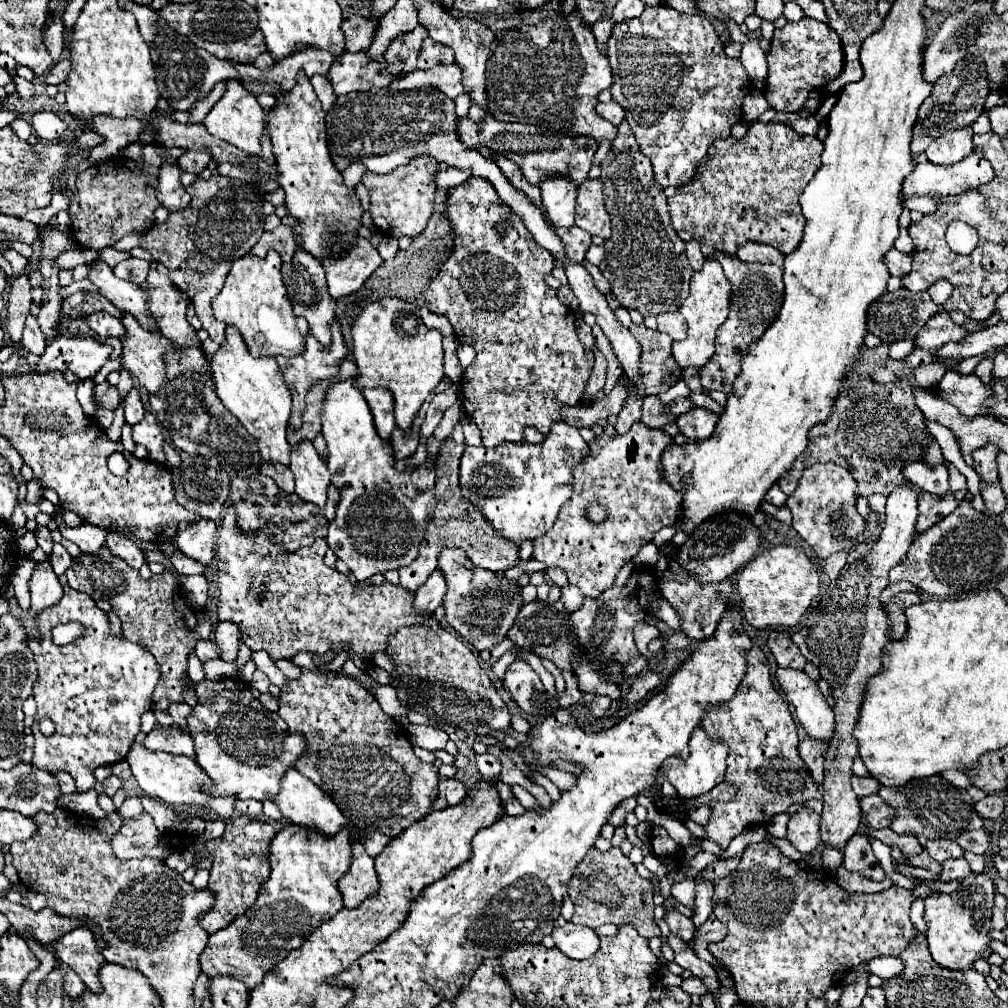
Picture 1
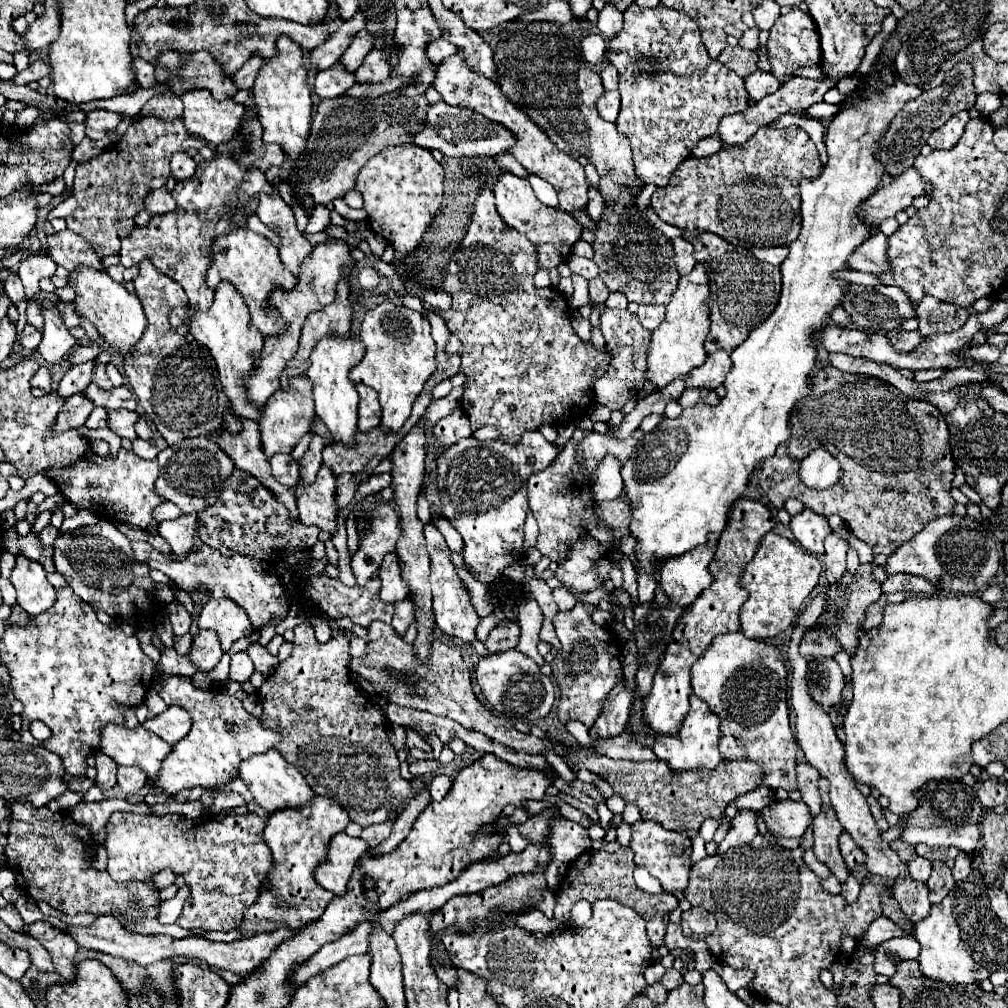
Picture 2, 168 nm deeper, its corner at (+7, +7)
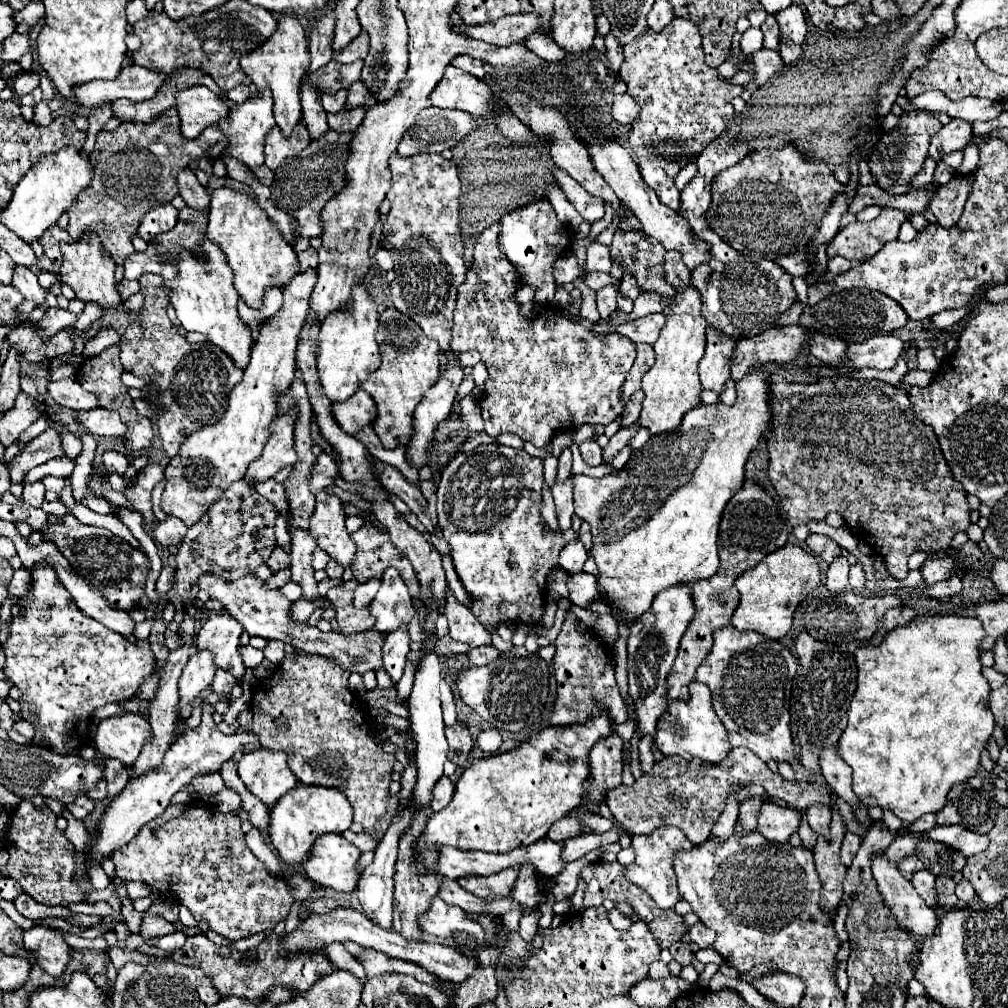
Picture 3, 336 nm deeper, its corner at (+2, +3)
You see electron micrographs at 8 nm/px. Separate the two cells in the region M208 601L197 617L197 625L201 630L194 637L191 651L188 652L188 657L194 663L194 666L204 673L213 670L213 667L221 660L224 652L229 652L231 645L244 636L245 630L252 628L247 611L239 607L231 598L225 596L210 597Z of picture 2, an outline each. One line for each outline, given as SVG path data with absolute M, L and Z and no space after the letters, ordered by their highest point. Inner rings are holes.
M210 597L208 601L200 610L197 625L200 629L213 630L219 636L223 653L227 653L245 630L252 628L251 620L247 611L231 598Z
M201 629L193 639L189 659L198 670L207 673L213 670L224 655L219 636L211 629Z

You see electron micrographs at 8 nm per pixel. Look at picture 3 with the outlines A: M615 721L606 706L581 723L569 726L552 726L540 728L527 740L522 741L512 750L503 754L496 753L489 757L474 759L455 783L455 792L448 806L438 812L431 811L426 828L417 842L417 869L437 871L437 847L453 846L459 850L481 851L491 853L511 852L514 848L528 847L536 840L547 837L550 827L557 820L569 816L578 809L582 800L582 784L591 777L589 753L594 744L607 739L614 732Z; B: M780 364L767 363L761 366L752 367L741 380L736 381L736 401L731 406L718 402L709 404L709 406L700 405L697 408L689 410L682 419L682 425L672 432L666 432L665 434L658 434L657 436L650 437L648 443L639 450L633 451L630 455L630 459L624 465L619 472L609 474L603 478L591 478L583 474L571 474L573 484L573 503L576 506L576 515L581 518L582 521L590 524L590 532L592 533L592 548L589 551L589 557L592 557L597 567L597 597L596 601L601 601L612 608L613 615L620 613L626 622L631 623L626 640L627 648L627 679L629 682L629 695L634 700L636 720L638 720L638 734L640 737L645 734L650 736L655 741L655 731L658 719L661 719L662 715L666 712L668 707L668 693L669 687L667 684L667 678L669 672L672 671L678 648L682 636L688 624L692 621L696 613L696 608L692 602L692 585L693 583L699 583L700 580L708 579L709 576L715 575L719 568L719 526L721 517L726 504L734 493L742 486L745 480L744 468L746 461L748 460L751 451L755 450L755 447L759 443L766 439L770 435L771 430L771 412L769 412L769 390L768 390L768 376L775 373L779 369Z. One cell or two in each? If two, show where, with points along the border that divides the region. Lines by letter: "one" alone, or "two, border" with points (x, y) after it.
A: one
B: two, border (692, 583), (671, 586), (662, 590), (652, 600), (650, 607), (631, 623)

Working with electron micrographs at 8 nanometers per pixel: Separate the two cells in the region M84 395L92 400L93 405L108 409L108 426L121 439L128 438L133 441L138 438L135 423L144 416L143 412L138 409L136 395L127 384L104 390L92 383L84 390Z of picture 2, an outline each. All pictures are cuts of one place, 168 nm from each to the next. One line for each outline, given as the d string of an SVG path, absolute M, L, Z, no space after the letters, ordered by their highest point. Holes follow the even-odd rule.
M92 383L84 390L84 395L92 400L93 405L105 407L108 410L124 409L136 411L139 408L136 395L127 384L104 390L99 388L97 384Z
M108 410L108 416L108 426L110 426L116 435L121 437L121 439L128 438L129 440L133 441L138 438L135 431L135 423L138 423L139 419L144 418L141 410Z

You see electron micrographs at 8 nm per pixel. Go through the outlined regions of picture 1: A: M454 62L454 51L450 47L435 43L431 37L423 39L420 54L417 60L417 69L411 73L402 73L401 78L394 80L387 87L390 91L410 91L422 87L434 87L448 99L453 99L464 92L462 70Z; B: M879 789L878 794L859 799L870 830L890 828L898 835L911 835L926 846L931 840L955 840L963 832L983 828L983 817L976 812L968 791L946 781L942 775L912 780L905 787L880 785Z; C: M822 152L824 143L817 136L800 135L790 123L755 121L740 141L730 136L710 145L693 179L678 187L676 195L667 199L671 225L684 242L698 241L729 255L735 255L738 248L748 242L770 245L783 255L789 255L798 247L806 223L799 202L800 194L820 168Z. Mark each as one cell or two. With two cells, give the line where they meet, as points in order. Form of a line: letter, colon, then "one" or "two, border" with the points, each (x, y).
A: two, border (452, 62), (440, 63), (430, 68), (417, 69)
B: two, border (878, 793), (896, 812), (888, 825), (889, 827)
C: one

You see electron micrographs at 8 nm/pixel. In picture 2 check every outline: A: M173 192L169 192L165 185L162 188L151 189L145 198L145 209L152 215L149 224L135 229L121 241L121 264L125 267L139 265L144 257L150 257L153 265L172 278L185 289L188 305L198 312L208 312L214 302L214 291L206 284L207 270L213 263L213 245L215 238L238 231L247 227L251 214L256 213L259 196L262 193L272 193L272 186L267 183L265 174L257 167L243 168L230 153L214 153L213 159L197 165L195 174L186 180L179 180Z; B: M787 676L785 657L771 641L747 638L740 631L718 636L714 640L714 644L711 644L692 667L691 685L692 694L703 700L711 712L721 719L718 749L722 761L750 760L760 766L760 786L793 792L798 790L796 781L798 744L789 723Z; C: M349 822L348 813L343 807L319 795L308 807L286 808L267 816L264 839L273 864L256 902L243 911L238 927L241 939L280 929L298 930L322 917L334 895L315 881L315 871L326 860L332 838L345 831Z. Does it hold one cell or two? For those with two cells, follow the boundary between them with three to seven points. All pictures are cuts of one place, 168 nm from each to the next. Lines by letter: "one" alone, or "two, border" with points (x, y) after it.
A: two, border (172, 192), (171, 195), (175, 201), (175, 207), (171, 211), (152, 215)
B: one
C: one

